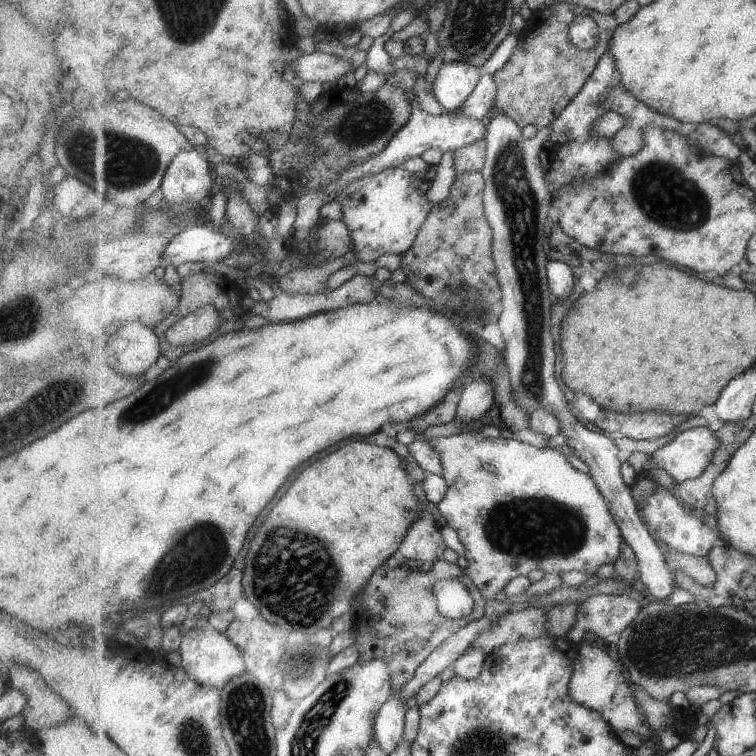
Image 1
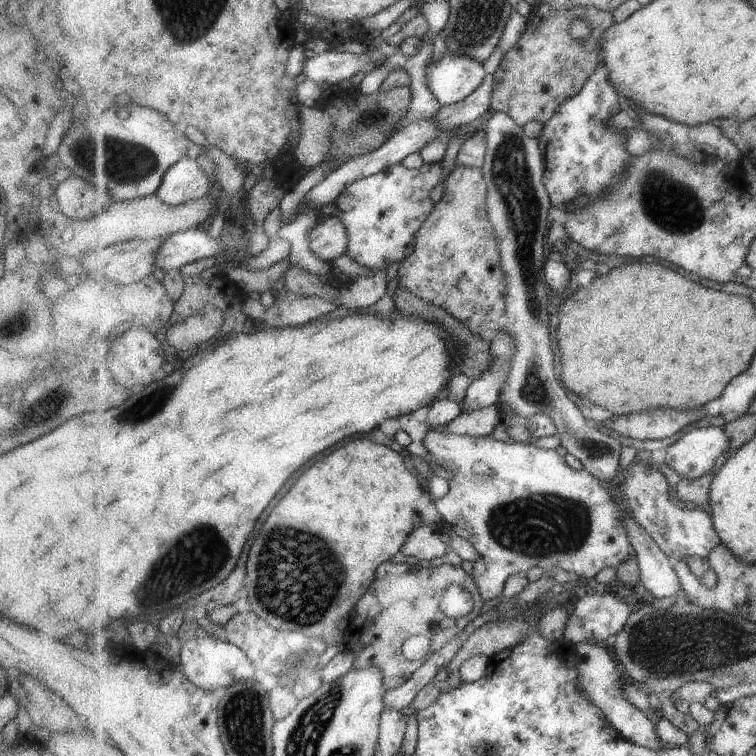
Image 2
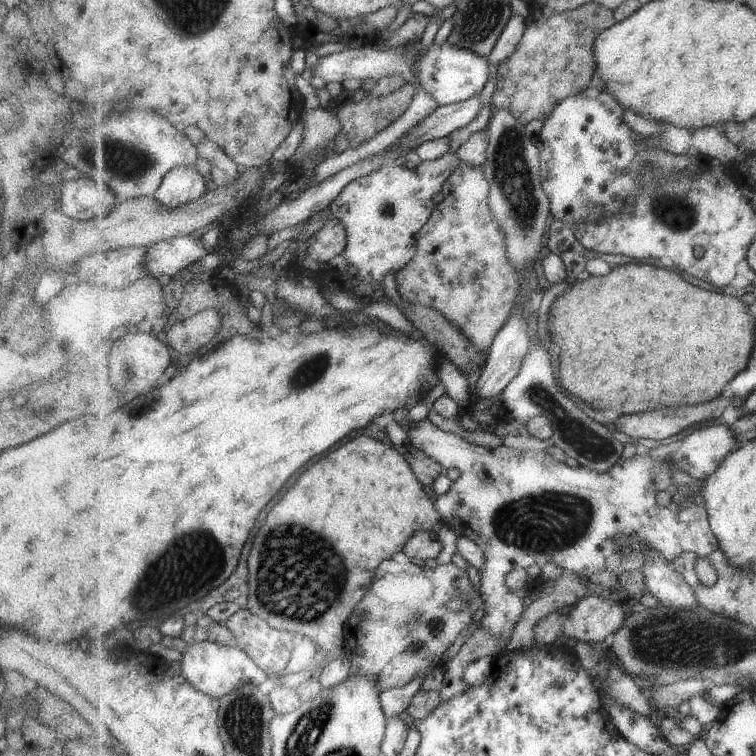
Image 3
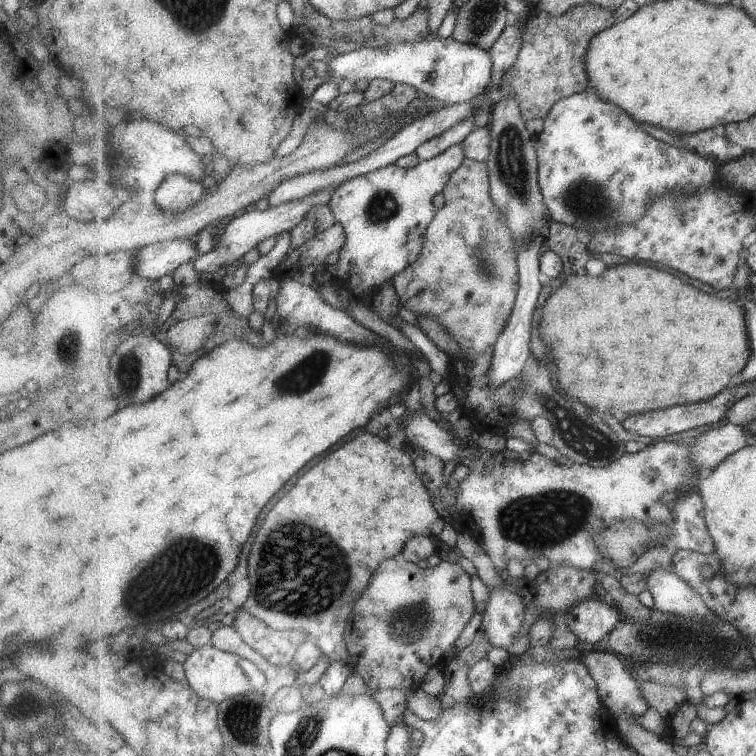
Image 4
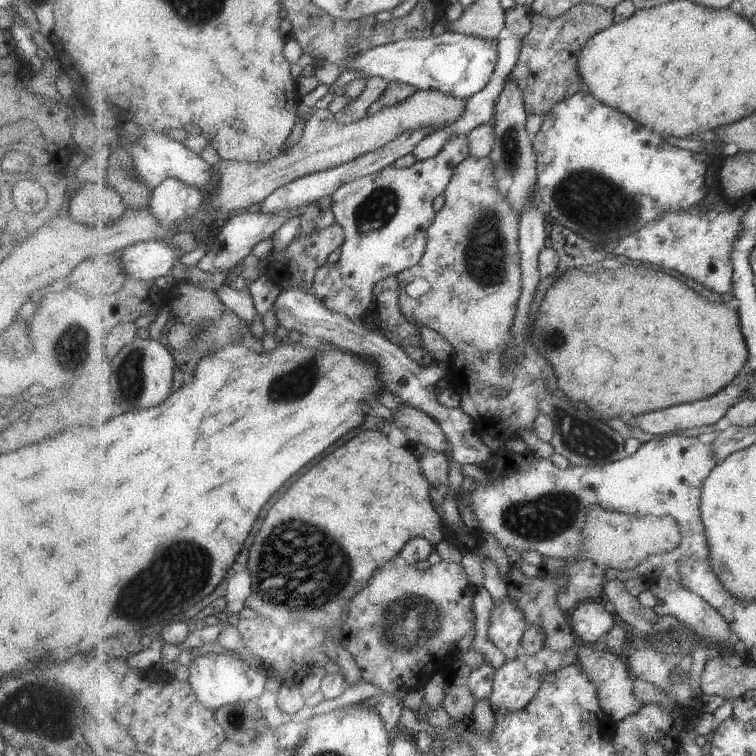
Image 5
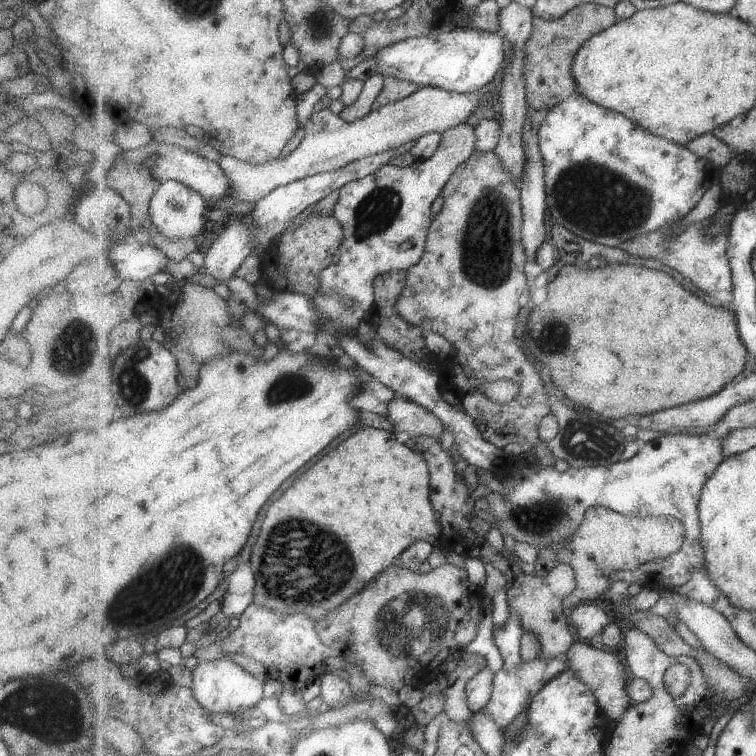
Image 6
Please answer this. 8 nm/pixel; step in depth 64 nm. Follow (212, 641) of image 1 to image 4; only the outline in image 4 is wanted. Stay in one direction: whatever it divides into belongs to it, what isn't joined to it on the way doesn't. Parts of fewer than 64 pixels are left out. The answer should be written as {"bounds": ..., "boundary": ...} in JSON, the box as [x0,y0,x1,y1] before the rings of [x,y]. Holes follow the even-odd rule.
{"bounds":[183,644,267,704],"boundary":[[[211,644],[194,647],[183,666],[185,678],[189,681],[193,690],[198,692],[199,696],[202,696],[205,700],[211,700],[215,704],[235,696],[240,696],[243,699],[247,692],[259,692],[267,682],[265,673],[253,661],[217,649]]]}

